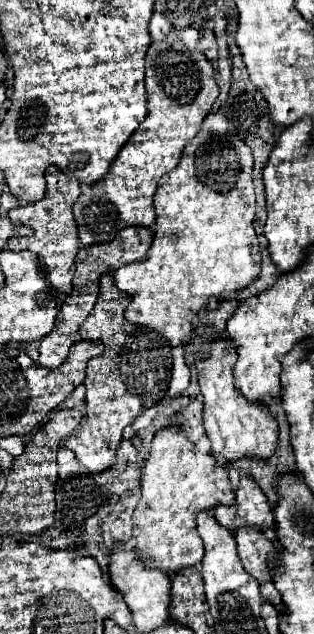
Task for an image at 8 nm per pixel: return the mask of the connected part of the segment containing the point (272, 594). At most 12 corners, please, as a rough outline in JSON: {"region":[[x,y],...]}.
{"region":[[273,581],[262,583],[263,599],[270,601],[278,611],[284,613],[281,595]]}

